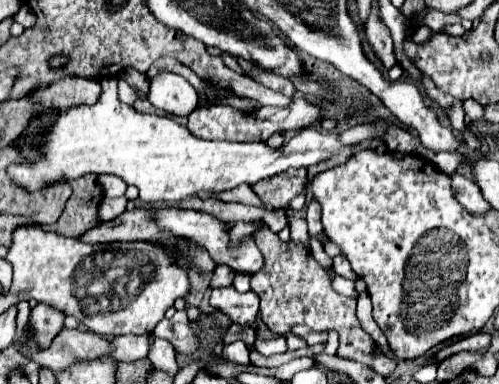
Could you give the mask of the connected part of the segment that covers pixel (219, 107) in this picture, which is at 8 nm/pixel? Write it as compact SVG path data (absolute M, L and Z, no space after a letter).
M301 98L293 100L293 104L285 110L273 108L273 106L263 106L261 110L255 110L249 114L241 114L225 104L205 104L205 106L197 106L189 114L187 128L191 130L191 134L195 134L203 140L229 140L229 142L257 142L257 140L261 140L261 142L265 142L273 132L301 130L301 128L311 126L319 118L321 118L319 108L301 100Z

